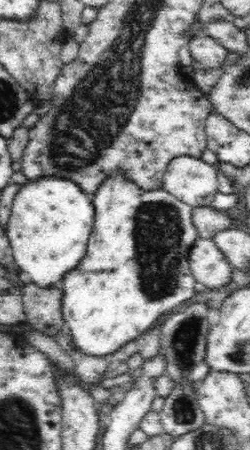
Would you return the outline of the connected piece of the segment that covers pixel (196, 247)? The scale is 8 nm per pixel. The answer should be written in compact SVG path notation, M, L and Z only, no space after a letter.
M198 237L188 255L188 265L196 282L219 290L232 279L232 268L212 238Z

